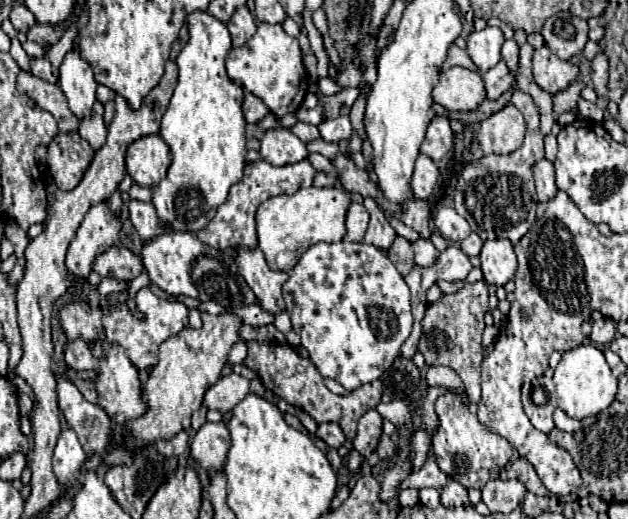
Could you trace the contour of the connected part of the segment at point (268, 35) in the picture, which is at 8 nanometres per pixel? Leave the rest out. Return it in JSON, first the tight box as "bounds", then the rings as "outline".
{"bounds":[226,23,308,119],"outline":[[[260,23],[256,35],[242,47],[232,47],[226,57],[228,77],[246,93],[258,95],[278,119],[290,111],[298,111],[308,91],[308,75],[302,65],[302,51],[296,37],[284,33],[282,25]]]}

